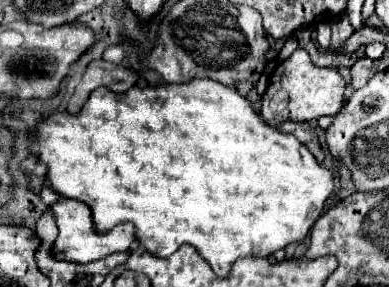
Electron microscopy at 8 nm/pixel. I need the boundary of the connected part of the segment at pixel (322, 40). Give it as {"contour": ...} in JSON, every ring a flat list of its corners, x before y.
{"contour":[[321,22,315,26,317,28,317,44,327,50,329,48,329,24,327,22]]}

